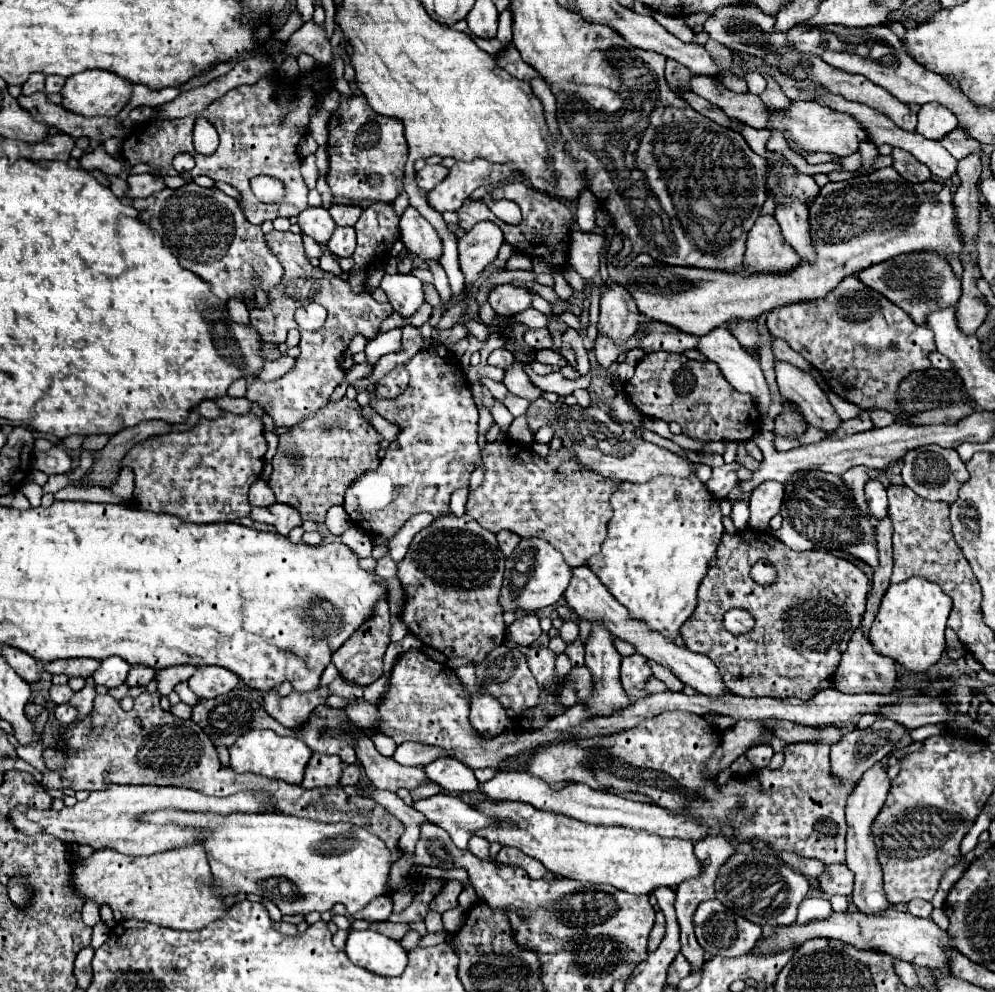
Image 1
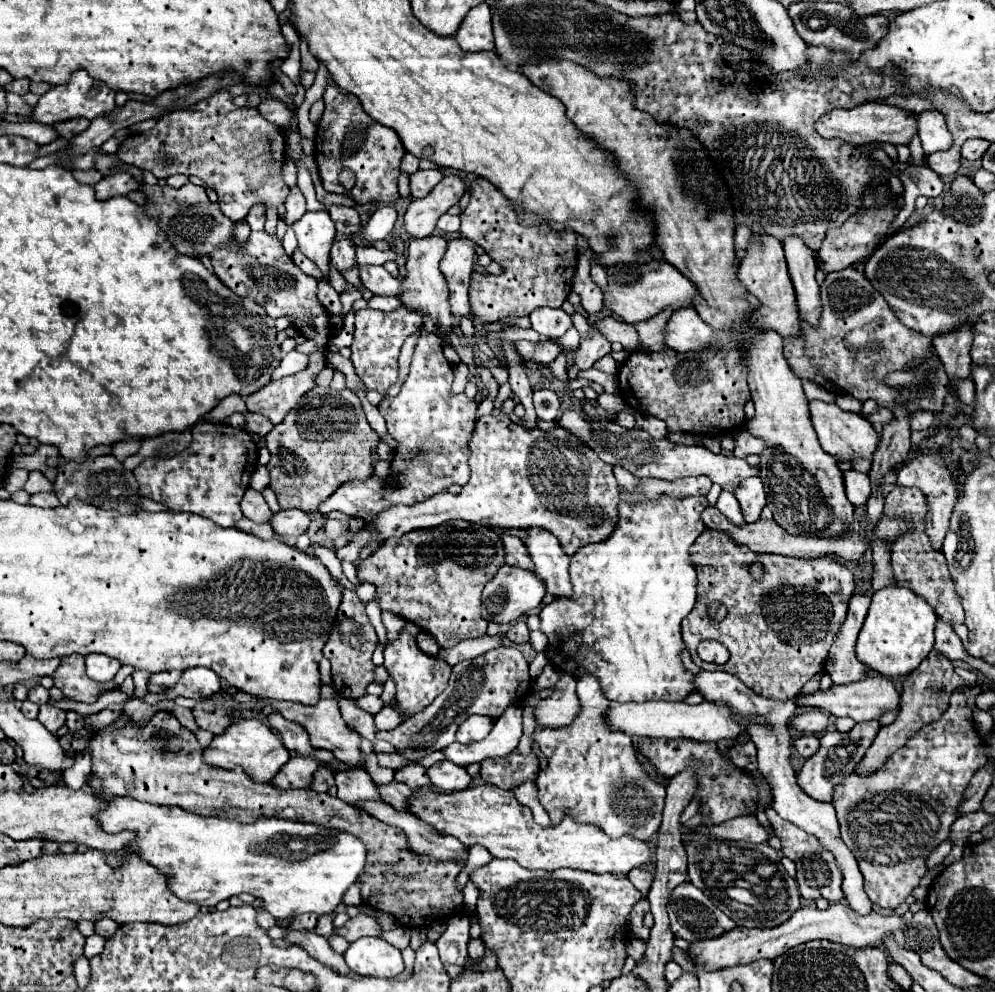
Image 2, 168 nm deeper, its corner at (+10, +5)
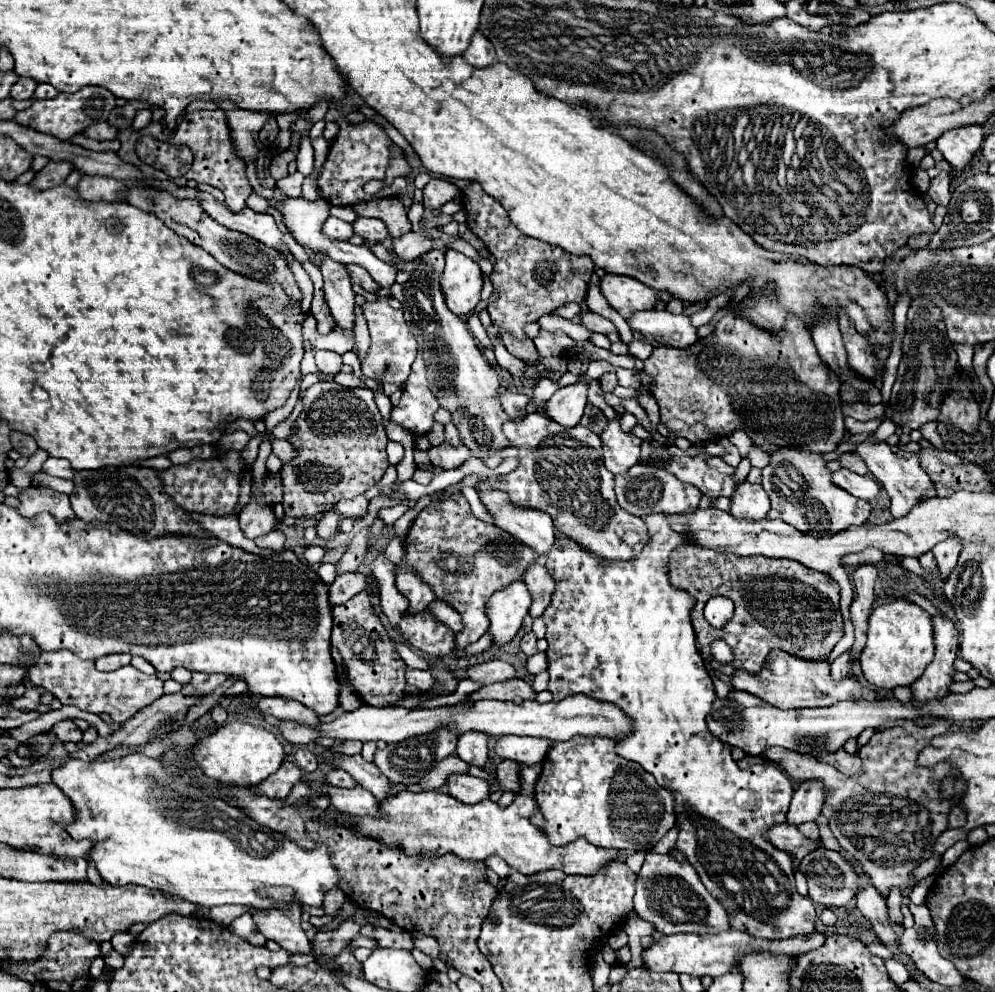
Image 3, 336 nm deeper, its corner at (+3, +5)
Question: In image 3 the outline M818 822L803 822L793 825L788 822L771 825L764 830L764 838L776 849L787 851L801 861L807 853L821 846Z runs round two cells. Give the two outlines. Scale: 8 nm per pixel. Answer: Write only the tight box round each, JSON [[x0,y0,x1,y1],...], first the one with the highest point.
[[797,821,821,843],[764,822,821,861]]

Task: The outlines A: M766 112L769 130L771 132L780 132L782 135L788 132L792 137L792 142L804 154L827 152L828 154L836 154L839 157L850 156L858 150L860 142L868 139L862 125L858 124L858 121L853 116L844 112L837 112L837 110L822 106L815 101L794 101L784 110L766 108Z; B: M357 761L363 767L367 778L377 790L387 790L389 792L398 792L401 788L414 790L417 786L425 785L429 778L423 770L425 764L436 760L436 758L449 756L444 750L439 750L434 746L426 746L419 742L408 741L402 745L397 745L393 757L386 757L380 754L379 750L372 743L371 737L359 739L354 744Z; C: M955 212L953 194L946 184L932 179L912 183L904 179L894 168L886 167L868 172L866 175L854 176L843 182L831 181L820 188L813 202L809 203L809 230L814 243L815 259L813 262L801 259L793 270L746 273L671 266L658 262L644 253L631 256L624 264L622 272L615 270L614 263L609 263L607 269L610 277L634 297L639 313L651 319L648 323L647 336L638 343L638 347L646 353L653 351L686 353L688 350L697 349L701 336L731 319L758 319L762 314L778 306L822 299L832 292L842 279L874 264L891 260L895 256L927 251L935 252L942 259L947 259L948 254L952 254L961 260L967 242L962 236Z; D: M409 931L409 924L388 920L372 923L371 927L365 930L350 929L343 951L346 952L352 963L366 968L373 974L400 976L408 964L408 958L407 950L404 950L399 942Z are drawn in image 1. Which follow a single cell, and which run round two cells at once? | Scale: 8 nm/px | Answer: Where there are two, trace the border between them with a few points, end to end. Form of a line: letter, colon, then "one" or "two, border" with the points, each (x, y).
A: one
B: two, border (393, 756), (404, 765), (422, 767)
C: two, border (651, 321), (664, 321), (683, 331), (700, 336)
D: two, border (370, 928), (391, 937), (398, 943)

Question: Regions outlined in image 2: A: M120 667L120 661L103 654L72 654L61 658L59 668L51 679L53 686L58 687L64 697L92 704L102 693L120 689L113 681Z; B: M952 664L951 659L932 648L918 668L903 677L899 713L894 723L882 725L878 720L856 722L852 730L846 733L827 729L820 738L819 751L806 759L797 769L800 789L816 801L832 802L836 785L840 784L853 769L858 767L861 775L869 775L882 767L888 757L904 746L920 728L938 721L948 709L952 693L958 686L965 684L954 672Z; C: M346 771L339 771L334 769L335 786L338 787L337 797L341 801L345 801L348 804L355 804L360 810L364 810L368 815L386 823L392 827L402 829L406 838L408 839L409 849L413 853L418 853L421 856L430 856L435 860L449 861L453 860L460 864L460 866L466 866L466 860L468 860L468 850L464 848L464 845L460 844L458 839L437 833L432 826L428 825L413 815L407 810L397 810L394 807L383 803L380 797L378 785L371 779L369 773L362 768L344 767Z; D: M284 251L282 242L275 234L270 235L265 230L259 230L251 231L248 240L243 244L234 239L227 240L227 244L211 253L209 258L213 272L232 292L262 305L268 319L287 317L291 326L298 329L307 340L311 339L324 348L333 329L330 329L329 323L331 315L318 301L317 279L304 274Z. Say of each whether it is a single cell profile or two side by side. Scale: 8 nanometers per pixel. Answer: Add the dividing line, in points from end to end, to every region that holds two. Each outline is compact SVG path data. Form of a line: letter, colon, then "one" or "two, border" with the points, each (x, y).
A: two, border (85, 656), (85, 671), (93, 680), (100, 682), (112, 680)
B: two, border (882, 725), (865, 751), (858, 766)
C: two, border (381, 800), (365, 799), (354, 803)
D: one

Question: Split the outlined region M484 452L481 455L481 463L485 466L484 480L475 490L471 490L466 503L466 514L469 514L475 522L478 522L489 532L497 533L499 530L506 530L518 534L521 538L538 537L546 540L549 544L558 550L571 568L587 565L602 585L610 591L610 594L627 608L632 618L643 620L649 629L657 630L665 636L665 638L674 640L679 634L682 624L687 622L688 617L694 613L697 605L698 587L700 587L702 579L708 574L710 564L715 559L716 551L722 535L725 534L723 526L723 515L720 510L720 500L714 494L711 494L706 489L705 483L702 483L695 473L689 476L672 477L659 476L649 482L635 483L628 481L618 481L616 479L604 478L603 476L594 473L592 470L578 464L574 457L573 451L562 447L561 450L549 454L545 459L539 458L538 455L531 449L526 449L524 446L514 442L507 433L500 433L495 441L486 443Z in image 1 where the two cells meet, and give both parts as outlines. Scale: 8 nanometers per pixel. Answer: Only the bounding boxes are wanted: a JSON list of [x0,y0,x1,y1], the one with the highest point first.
[[466,433,619,569],[587,473,725,640]]

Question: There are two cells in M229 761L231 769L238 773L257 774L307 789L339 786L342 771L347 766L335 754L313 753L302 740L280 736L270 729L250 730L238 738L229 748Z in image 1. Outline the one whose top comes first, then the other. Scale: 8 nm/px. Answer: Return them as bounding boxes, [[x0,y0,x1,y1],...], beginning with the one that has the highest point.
[[229,729,313,785],[302,753,346,789]]

